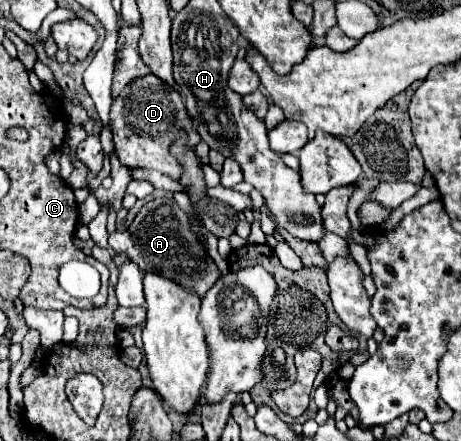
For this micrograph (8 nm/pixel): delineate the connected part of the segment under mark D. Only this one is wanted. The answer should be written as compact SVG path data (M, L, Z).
M146 74L144 78L130 82L130 86L122 90L122 94L112 102L112 108L110 108L110 120L112 120L110 128L114 134L114 150L120 162L128 168L154 168L170 176L172 180L178 180L182 170L178 162L170 156L168 148L170 148L170 142L176 138L182 118L184 118L184 128L188 130L188 144L196 146L200 138L192 126L192 120L186 114L186 108L178 90L164 84L154 74Z

